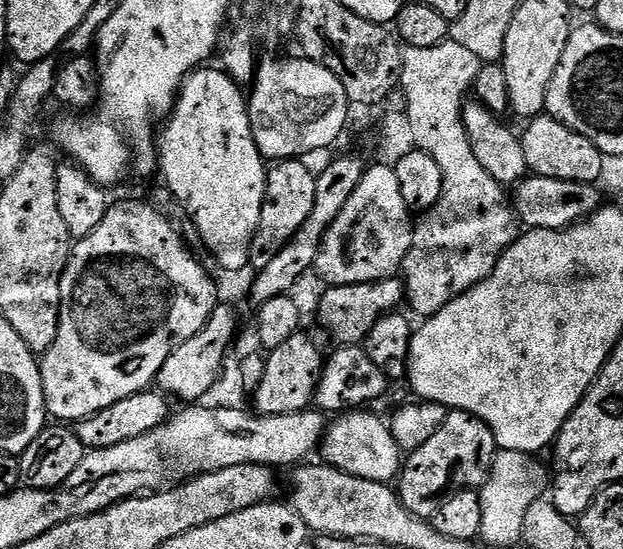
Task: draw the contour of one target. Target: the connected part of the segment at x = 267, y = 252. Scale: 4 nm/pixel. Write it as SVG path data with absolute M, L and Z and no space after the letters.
M302 159L280 161L267 172L266 194L262 200L260 221L250 248L251 270L257 271L268 267L268 263L272 263L275 255L290 242L292 235L296 235L296 231L308 217L308 211L312 209L316 197L316 177L313 172L310 174L306 164L307 162Z

